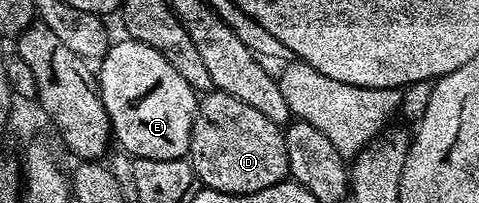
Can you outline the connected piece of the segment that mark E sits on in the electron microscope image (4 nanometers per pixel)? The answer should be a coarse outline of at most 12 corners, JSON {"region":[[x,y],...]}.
{"region":[[149,44],[108,45],[99,95],[135,158],[191,149],[197,92]]}

